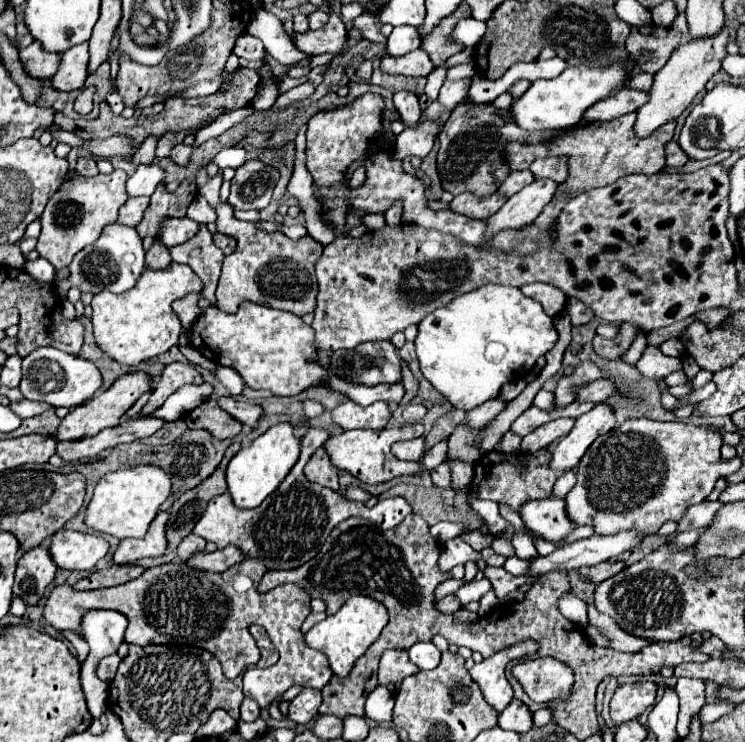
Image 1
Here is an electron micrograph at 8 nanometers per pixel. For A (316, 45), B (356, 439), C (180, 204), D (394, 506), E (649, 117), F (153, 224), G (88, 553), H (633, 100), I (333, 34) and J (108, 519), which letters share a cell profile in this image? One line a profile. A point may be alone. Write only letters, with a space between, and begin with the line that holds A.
A I
B
C F
D
E
G
H
J

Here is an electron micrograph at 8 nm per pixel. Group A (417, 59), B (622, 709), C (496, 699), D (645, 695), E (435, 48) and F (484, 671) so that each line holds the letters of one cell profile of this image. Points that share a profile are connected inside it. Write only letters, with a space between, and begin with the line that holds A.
A
B D
C F
E

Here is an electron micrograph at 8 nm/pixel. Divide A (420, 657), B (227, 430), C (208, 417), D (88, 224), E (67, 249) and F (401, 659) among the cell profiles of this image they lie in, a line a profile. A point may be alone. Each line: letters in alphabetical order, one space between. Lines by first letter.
A
B C
D E
F

